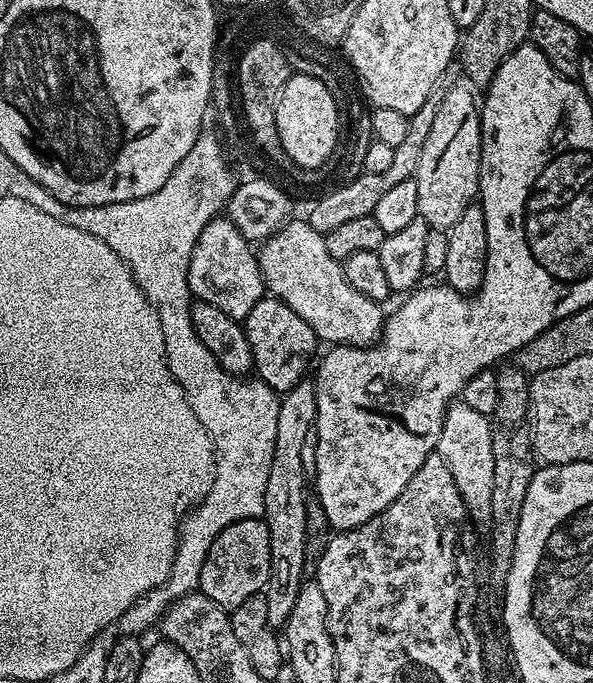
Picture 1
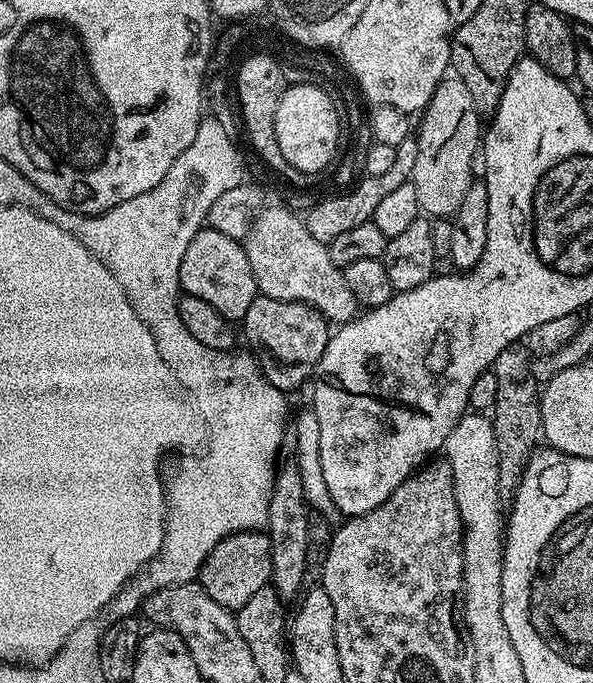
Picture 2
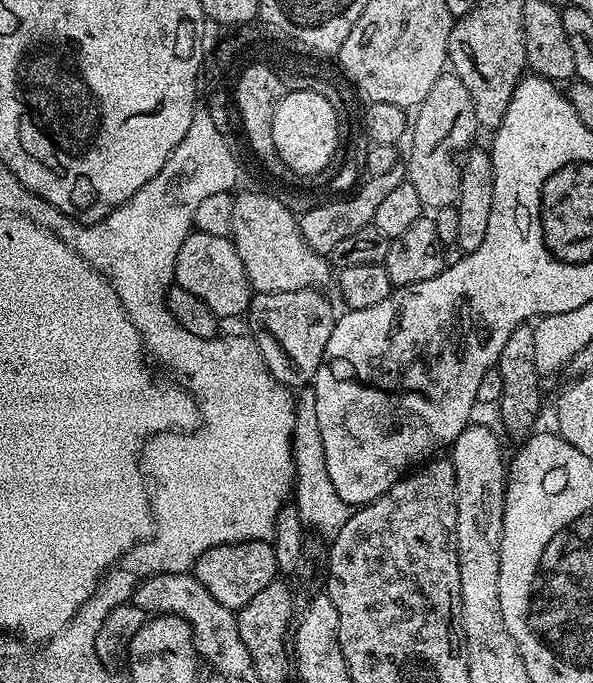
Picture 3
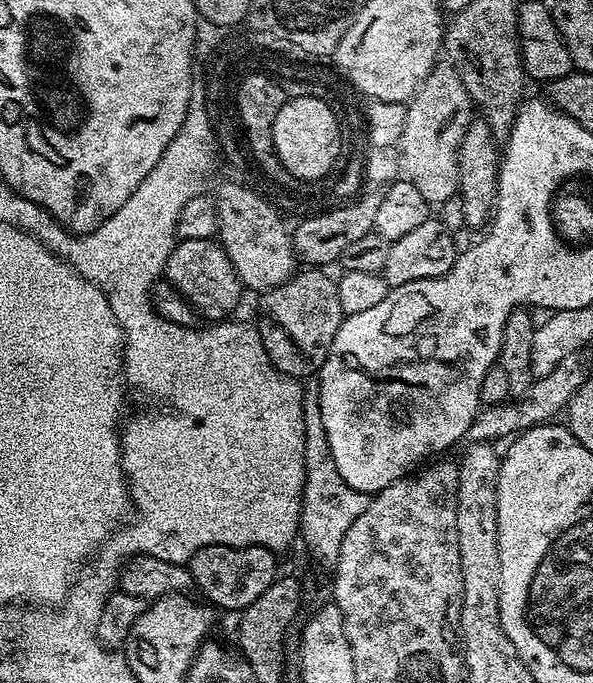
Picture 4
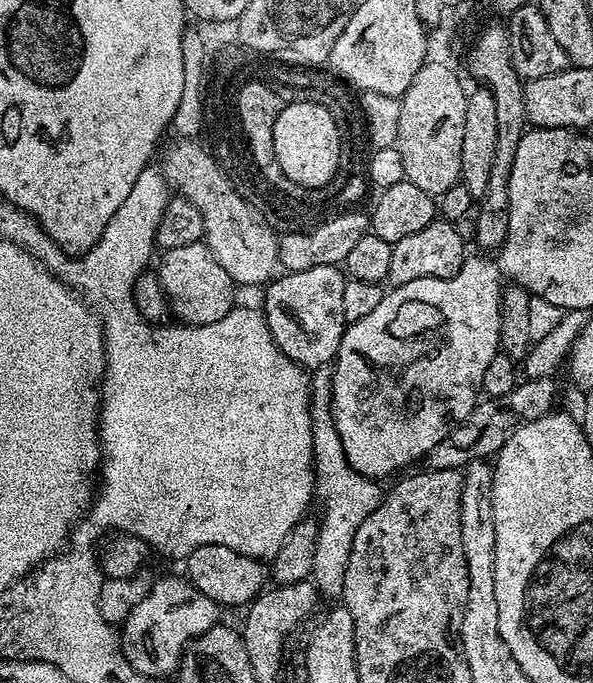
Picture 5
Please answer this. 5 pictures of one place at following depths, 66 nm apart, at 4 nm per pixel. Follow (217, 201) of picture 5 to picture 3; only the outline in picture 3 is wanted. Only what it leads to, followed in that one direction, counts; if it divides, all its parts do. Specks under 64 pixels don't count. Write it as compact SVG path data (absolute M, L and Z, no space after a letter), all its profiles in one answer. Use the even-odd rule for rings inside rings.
M244 190L241 196L235 197L232 208L232 229L236 237L231 238L246 266L246 274L256 292L285 292L303 288L319 289L328 279L333 279L334 269L321 253L308 245L301 235L297 234L291 217L284 212L276 201L256 196Z

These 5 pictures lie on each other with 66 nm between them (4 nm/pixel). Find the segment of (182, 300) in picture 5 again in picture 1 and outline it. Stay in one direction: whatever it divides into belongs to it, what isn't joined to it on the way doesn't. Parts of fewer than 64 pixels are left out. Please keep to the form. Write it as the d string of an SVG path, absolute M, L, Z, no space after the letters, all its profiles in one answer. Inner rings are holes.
M226 218L214 219L202 230L202 234L198 234L198 242L190 253L188 290L195 299L210 302L210 306L218 306L222 314L230 314L230 318L241 322L250 310L254 310L254 302L265 296L257 253L234 222Z

